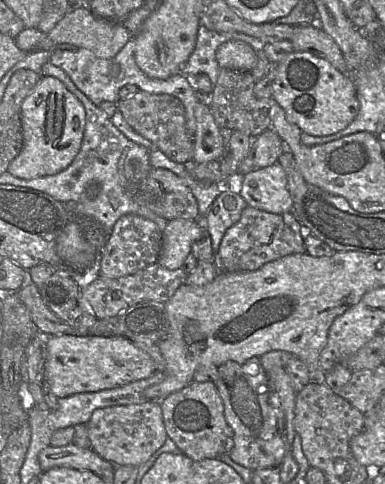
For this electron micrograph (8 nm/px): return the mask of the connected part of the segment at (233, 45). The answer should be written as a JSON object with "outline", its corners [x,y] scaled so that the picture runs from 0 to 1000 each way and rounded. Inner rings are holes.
{"outline":[[[597,83],[566,97],[561,122],[574,140],[649,149],[665,136],[670,116],[644,89]]]}

